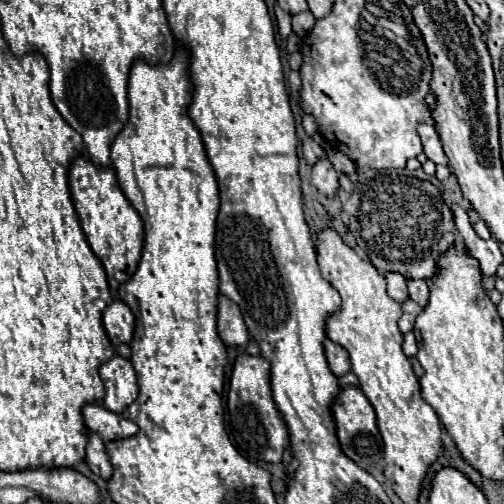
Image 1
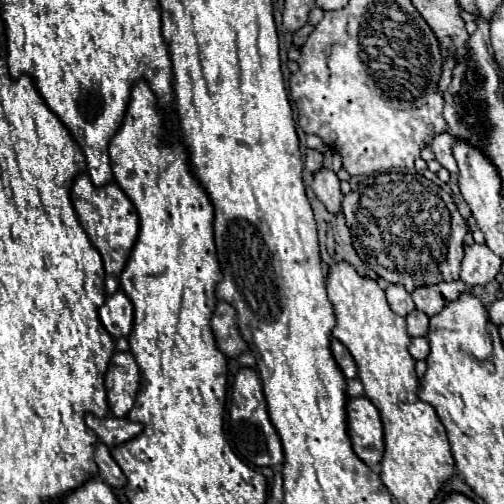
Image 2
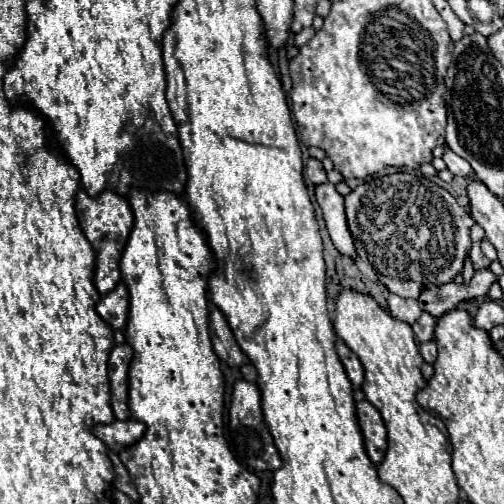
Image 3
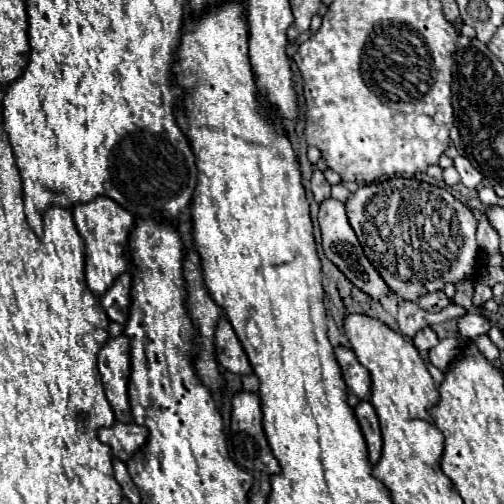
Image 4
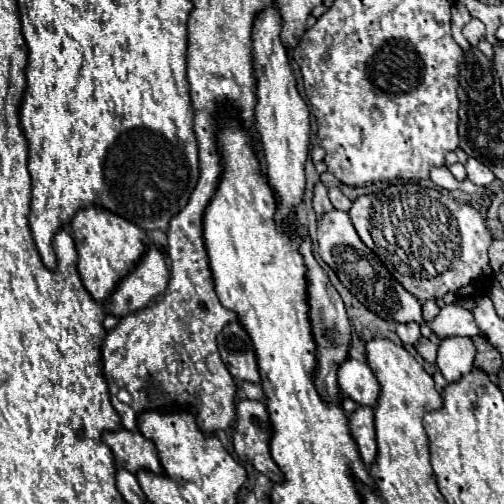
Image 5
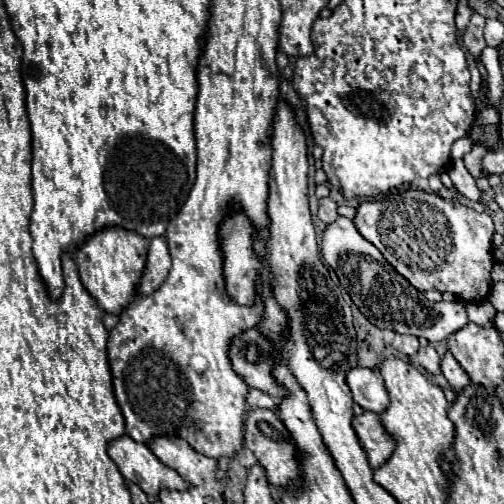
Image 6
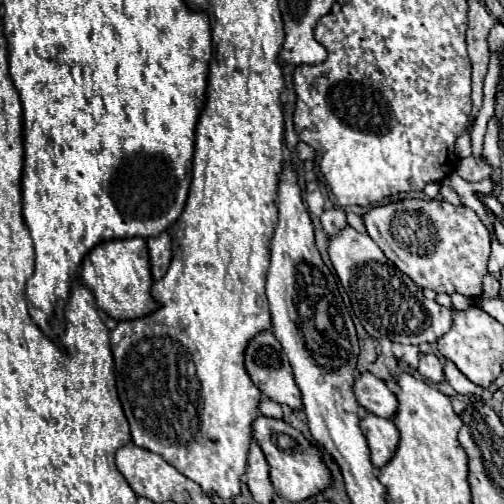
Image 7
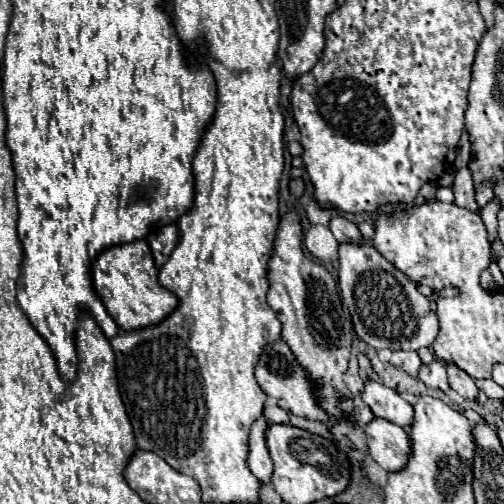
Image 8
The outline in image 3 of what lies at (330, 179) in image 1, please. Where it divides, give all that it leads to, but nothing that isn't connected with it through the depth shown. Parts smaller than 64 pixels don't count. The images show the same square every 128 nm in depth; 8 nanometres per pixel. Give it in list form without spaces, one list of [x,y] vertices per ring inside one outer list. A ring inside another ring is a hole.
[[[326,182],[316,186],[316,200],[322,208],[324,214],[324,222],[328,228],[328,234],[334,242],[334,248],[348,258],[356,258],[356,248],[354,248],[354,240],[352,234],[348,232],[348,224],[346,224],[346,214],[344,214],[344,196],[340,196],[334,188],[334,184]]]

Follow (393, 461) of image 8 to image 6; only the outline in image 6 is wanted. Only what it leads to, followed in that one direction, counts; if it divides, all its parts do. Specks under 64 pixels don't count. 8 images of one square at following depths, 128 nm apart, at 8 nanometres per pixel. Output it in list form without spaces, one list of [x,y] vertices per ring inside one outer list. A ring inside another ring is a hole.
[[[364,412],[364,414],[356,416],[352,426],[360,438],[362,448],[368,454],[370,466],[374,466],[374,470],[376,470],[394,452],[396,440],[392,440],[392,436],[388,436],[386,428],[380,424],[380,416],[374,412]]]

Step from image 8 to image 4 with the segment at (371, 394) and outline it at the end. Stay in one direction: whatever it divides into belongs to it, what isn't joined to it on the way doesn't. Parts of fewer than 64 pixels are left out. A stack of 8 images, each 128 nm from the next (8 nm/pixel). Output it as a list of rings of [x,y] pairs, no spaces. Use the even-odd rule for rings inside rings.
[[[336,348],[336,362],[342,370],[342,378],[346,382],[348,392],[358,398],[366,398],[370,394],[370,372],[358,362],[356,354],[348,348]]]

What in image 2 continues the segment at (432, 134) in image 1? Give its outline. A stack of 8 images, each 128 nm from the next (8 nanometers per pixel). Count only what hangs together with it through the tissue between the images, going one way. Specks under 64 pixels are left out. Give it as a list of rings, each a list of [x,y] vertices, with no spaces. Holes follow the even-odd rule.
[[[444,132],[444,134],[438,134],[434,140],[432,140],[432,150],[436,154],[436,160],[450,172],[450,174],[456,174],[458,172],[458,166],[456,166],[456,160],[452,156],[452,144],[454,144],[454,138]]]

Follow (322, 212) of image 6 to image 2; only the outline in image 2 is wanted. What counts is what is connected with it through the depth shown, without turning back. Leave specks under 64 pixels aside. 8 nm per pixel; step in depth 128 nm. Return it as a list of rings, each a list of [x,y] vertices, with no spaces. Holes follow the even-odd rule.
[[[308,150],[306,152],[306,168],[312,174],[316,174],[322,168],[322,154],[318,150]]]

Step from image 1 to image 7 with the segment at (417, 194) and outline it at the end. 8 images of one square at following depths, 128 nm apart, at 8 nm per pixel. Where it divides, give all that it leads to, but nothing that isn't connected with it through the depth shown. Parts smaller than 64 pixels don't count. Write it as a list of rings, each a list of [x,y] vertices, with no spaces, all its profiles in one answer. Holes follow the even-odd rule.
[[[400,200],[384,206],[374,206],[366,212],[364,224],[368,236],[380,246],[390,262],[394,262],[404,274],[408,274],[416,286],[432,288],[434,292],[458,292],[464,296],[476,296],[482,292],[482,278],[488,272],[490,234],[478,214],[466,206],[454,206],[444,200]]]

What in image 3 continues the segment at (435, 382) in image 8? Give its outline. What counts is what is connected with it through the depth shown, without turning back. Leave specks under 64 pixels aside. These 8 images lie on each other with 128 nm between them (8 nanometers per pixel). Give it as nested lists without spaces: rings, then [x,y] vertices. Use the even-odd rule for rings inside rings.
[[[424,312],[424,314],[412,324],[416,342],[422,344],[422,342],[430,342],[430,340],[434,340],[434,326],[436,326],[436,318]]]

